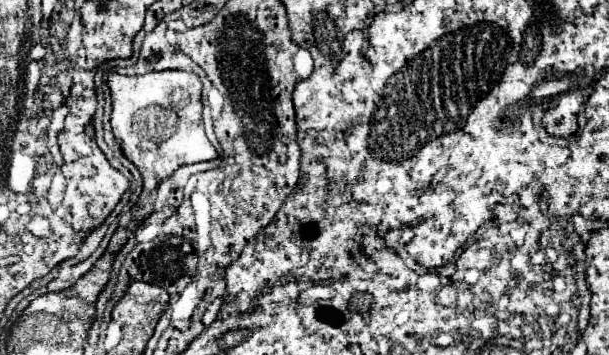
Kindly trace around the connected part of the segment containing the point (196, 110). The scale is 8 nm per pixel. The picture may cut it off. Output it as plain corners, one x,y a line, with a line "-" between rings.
163,70
141,76
121,76
111,72
107,82
113,98
111,114
113,134
121,144
123,154
137,166
137,170
143,176
143,192
147,194
141,196
139,204
141,208
151,208
153,198
149,192
157,192
157,186
163,180
163,176
171,176
183,164
195,164
217,158
217,152
213,144
207,140
201,126
201,80
197,74
183,70

